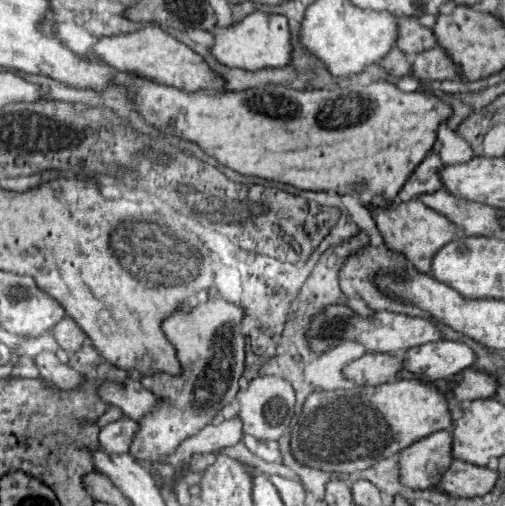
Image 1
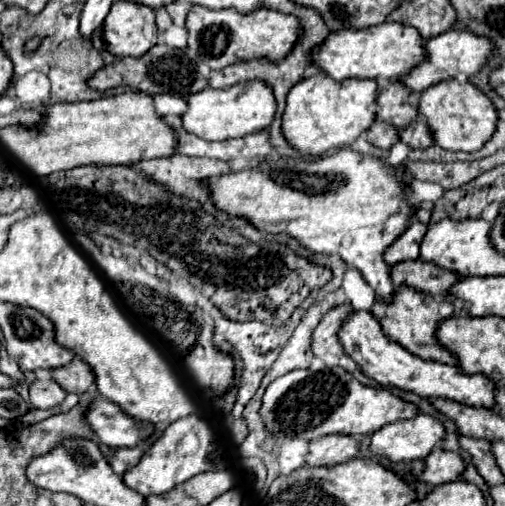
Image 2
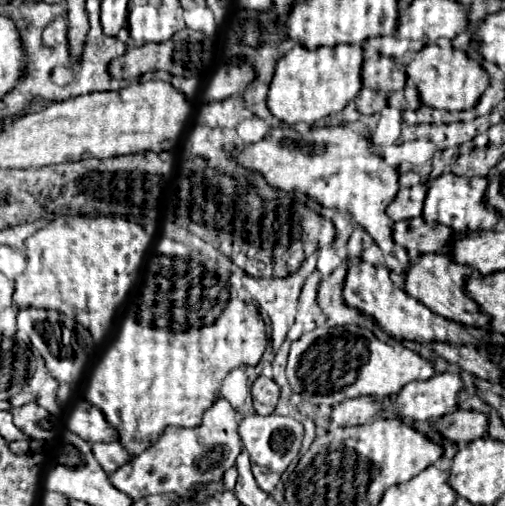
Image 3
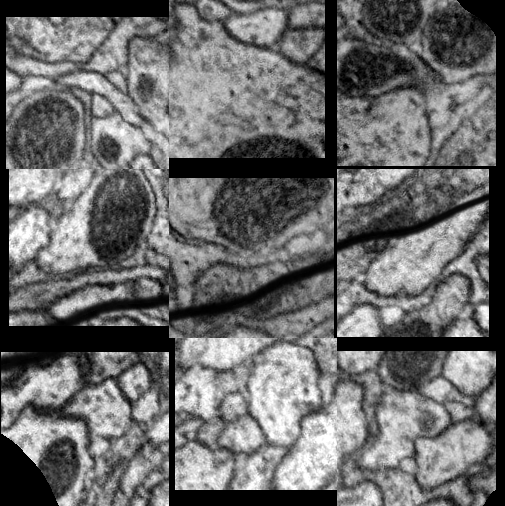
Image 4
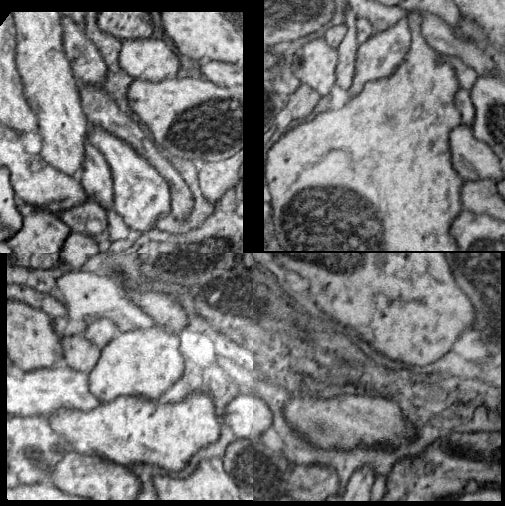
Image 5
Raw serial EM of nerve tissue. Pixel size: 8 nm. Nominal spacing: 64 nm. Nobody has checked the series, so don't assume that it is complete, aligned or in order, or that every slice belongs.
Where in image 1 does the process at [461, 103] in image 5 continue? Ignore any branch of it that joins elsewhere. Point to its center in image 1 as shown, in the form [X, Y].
[115, 438]

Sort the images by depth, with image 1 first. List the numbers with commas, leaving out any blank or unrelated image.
1, 2, 3, 4, 5

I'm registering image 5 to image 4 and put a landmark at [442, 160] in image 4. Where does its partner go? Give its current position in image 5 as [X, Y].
[435, 376]

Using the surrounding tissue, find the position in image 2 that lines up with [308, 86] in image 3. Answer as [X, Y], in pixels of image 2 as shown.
[316, 120]

